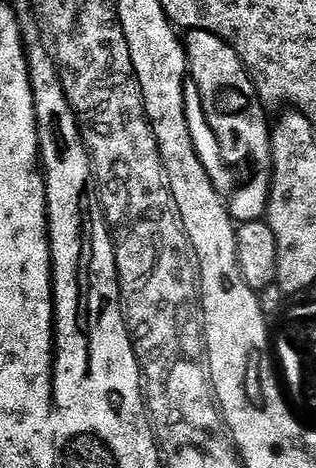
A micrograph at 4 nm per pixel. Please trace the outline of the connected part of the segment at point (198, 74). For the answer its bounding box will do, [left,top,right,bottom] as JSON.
[183,28,273,224]

